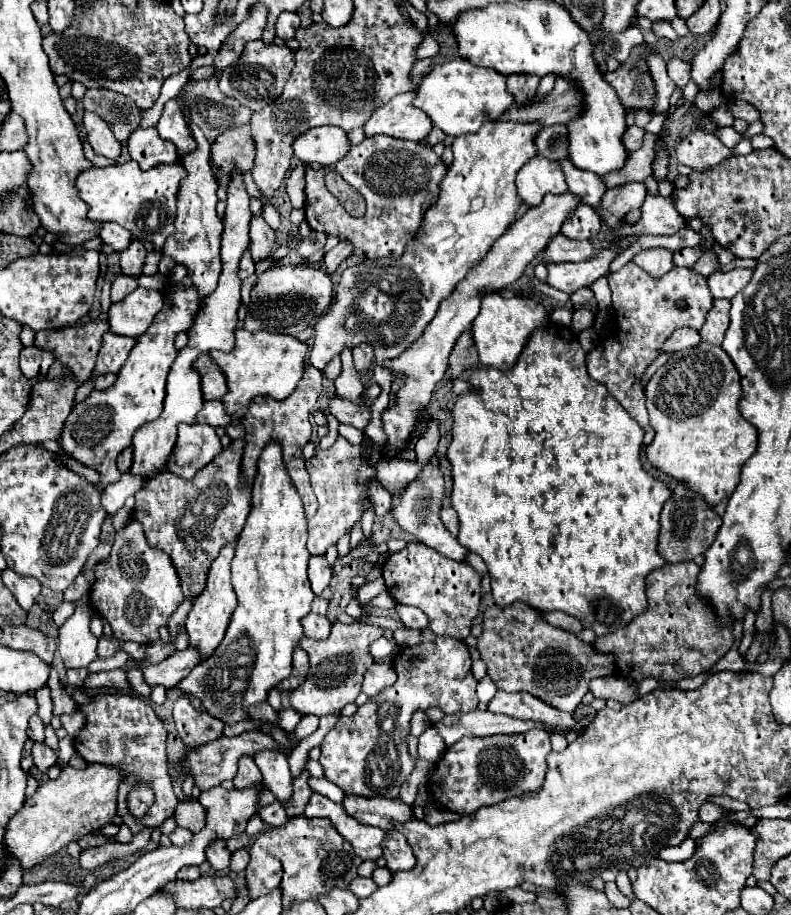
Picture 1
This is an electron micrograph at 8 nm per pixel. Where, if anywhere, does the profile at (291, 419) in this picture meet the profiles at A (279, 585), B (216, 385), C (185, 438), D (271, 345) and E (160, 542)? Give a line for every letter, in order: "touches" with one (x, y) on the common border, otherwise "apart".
A: touches (286, 471)
B: apart
C: apart
D: touches (276, 398)
E: touches (241, 463)

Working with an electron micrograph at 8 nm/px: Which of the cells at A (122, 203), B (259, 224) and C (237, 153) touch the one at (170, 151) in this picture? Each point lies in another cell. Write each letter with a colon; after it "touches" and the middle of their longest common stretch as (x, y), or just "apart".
A: touches (151, 167)
B: apart
C: apart

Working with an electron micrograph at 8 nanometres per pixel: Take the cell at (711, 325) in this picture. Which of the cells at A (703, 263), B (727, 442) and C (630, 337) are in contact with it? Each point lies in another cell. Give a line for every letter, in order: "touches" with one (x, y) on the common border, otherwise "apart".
A: apart
B: touches (711, 343)
C: touches (706, 314)

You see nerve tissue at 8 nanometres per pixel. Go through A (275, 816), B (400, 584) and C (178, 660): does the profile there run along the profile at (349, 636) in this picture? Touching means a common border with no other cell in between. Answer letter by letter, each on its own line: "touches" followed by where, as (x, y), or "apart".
A: apart
B: apart
C: apart

